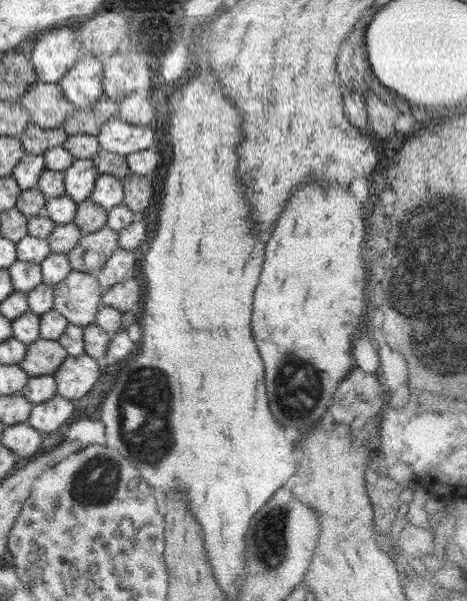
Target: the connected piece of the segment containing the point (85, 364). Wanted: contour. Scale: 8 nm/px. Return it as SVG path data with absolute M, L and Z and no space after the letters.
M86 354L78 357L68 356L53 376L57 394L72 401L81 399L97 385L101 377L101 365Z

